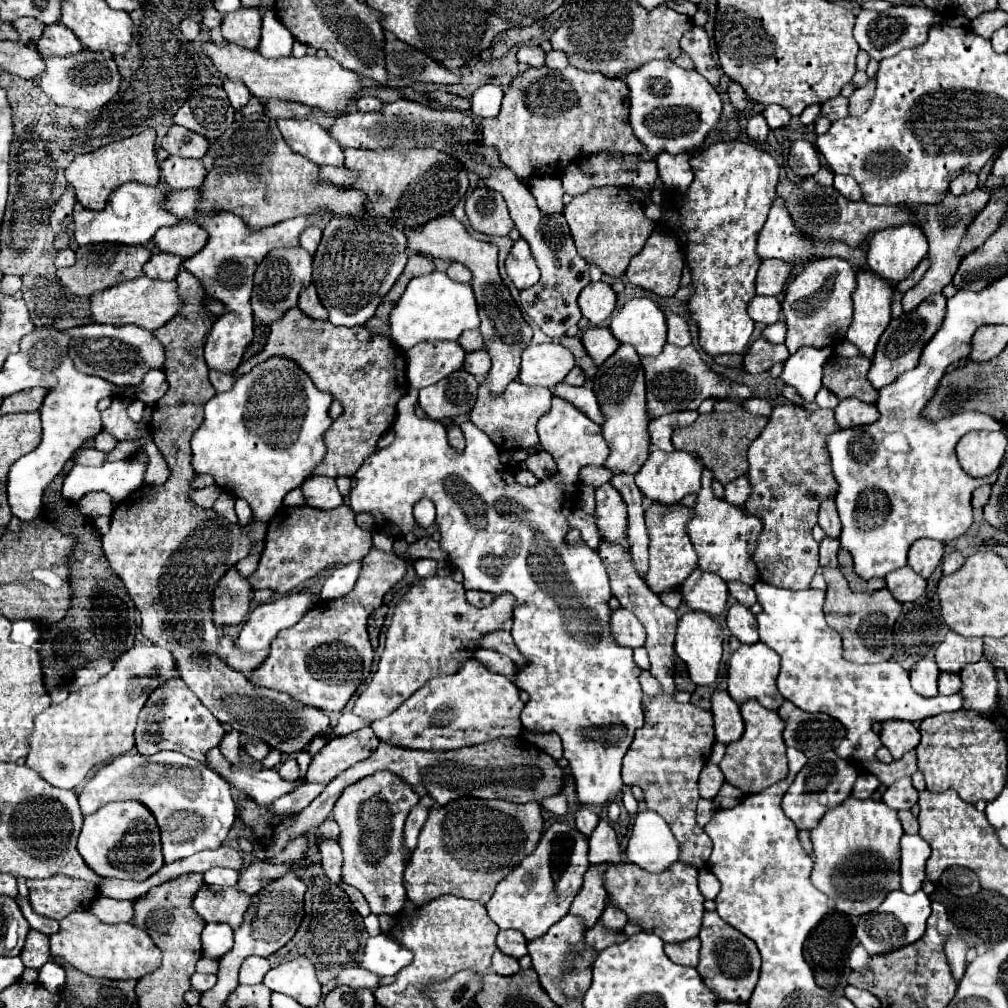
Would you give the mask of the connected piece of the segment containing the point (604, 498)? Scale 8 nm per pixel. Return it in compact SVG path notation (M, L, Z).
M607 482L595 490L597 500L597 512L595 522L601 534L601 540L605 542L617 542L619 546L625 546L629 550L627 542L627 506L621 498L621 494Z

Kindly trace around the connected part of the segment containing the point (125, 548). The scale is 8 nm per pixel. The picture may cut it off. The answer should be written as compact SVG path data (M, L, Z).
M179 270L177 274L177 292L181 294L181 314L177 318L171 318L161 330L155 330L153 334L159 338L159 342L165 348L165 376L169 382L169 392L157 402L153 408L153 418L151 418L151 434L153 442L165 456L171 476L163 486L141 486L135 490L129 498L125 498L119 508L113 512L111 520L111 530L101 538L103 552L111 564L111 568L117 572L117 576L125 582L129 596L133 598L137 610L141 612L141 634L155 642L157 646L163 646L173 652L177 670L185 684L197 694L197 698L211 710L211 714L221 722L231 726L233 730L239 730L241 734L253 738L253 740L263 740L269 744L273 750L293 754L305 750L305 746L315 738L327 732L329 728L329 716L327 712L301 704L285 692L277 690L265 690L263 686L253 686L243 674L237 674L237 670L231 670L225 662L221 662L215 656L215 648L219 642L219 628L213 624L211 618L211 596L213 588L219 582L219 578L233 568L239 560L243 560L249 554L249 548L253 540L265 538L267 526L263 522L253 522L251 526L239 526L239 524L229 524L225 518L215 514L213 510L203 510L199 508L191 498L191 478L195 476L195 470L191 466L191 446L189 440L193 432L201 426L203 422L203 406L209 398L213 398L217 392L211 386L207 378L207 364L203 360L203 346L207 342L207 336L211 332L211 326L215 322L215 316L203 306L205 292L197 278L189 274L187 270Z

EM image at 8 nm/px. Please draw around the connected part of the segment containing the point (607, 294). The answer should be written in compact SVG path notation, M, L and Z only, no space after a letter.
M591 282L579 294L579 308L591 324L601 324L615 310L615 292L605 282Z

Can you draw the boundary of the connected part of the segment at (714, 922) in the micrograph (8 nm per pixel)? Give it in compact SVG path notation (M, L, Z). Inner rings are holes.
M705 912L699 938L701 938L701 960L697 970L703 976L705 984L713 986L719 1000L747 1002L753 994L761 968L761 958L755 942L743 936L733 926L725 924L717 912Z

